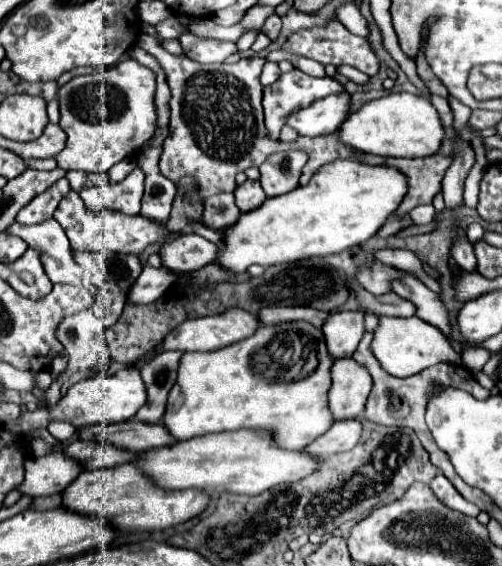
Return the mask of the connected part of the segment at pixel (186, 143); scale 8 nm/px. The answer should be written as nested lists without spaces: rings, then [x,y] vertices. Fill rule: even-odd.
[[[141,31],[137,45],[145,49],[149,55],[153,55],[161,69],[167,75],[167,83],[171,87],[171,123],[169,123],[169,137],[163,143],[163,153],[159,161],[161,173],[171,179],[173,183],[179,183],[183,177],[193,177],[195,191],[199,193],[201,201],[205,197],[217,195],[217,193],[233,193],[237,189],[235,175],[239,171],[245,171],[249,167],[259,167],[269,155],[279,151],[305,151],[309,155],[309,161],[305,163],[300,177],[300,185],[306,185],[313,173],[317,173],[323,165],[331,163],[333,159],[347,159],[369,163],[369,165],[389,165],[397,167],[403,175],[407,175],[409,191],[395,213],[395,217],[407,215],[413,207],[421,203],[431,203],[433,195],[441,189],[441,181],[445,175],[445,169],[449,167],[451,157],[431,155],[423,159],[389,159],[389,157],[377,157],[371,153],[353,151],[351,147],[345,147],[339,143],[337,135],[323,135],[323,137],[297,137],[293,143],[277,141],[273,143],[267,137],[267,129],[263,125],[262,96],[263,86],[259,75],[265,64],[261,57],[243,57],[237,61],[237,65],[225,65],[225,63],[197,63],[187,57],[175,57],[167,53],[160,43],[150,35]]]

